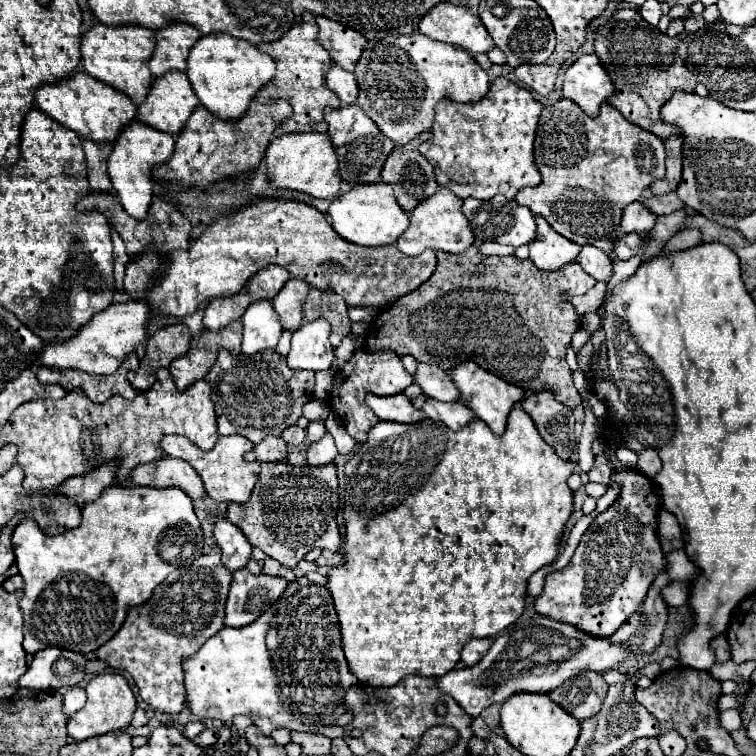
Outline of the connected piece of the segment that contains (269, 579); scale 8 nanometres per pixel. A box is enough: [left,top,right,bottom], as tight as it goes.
[224,568,288,628]

